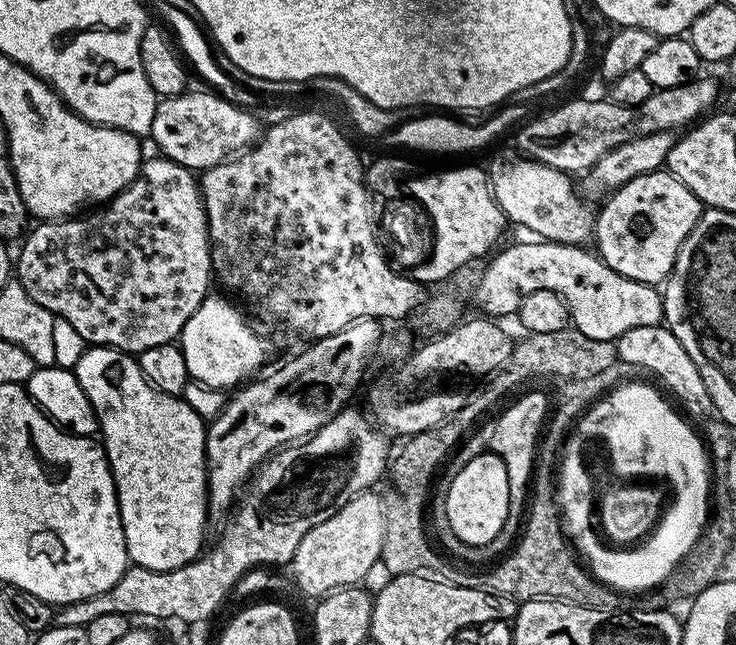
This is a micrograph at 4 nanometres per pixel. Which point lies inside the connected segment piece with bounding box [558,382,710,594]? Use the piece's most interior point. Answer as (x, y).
(632, 428)

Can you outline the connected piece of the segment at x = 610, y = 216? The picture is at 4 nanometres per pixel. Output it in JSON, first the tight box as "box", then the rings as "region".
{"box":[594,170,702,286],"region":[[[667,170],[644,173],[626,182],[600,205],[594,233],[600,259],[618,274],[653,286],[663,285],[672,273],[678,250],[702,211],[698,197]]]}

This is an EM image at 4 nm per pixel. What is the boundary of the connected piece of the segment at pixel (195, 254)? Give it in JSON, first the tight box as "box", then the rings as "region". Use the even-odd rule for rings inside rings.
{"box":[14,159,214,354],"region":[[[145,159],[140,165],[140,172],[134,178],[134,182],[130,182],[130,186],[123,188],[117,196],[107,201],[99,210],[89,211],[88,217],[80,214],[75,218],[45,220],[37,223],[35,225],[37,228],[34,229],[35,227],[33,227],[23,237],[22,243],[24,245],[20,248],[20,257],[17,260],[15,257],[14,276],[25,288],[26,293],[34,302],[38,302],[39,306],[52,312],[55,319],[70,322],[70,326],[74,326],[74,330],[78,330],[78,334],[82,334],[85,345],[116,348],[120,352],[139,354],[142,350],[150,350],[150,346],[173,343],[186,326],[190,314],[194,314],[194,310],[198,310],[198,306],[205,296],[209,295],[208,283],[211,285],[214,280],[212,245],[208,242],[208,219],[204,209],[204,199],[200,197],[197,173],[173,160],[155,159]]]}

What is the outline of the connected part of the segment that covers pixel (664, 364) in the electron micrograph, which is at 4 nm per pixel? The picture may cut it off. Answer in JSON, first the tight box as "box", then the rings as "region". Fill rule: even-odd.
{"box":[614,323,713,418],"region":[[[663,323],[634,326],[634,330],[626,330],[626,334],[619,336],[614,343],[619,363],[629,364],[633,370],[640,371],[641,368],[642,371],[657,376],[684,403],[683,411],[689,417],[704,418],[713,411],[710,390],[706,390],[706,382],[702,382],[702,374],[698,374],[694,358],[686,354],[686,346],[682,346],[682,342],[678,342],[678,338],[674,338],[674,334]]]}

